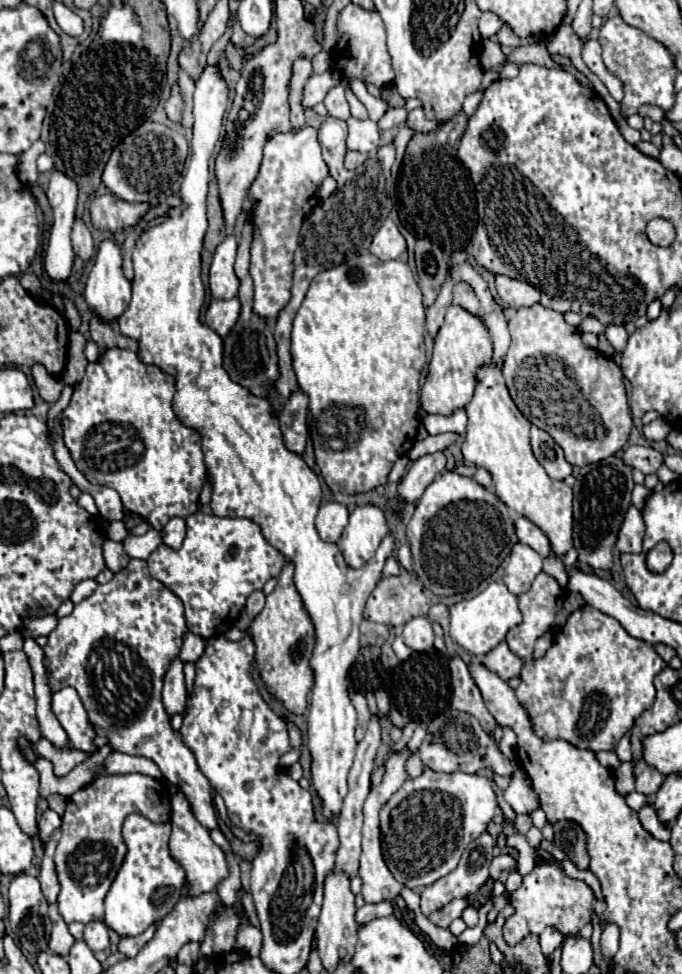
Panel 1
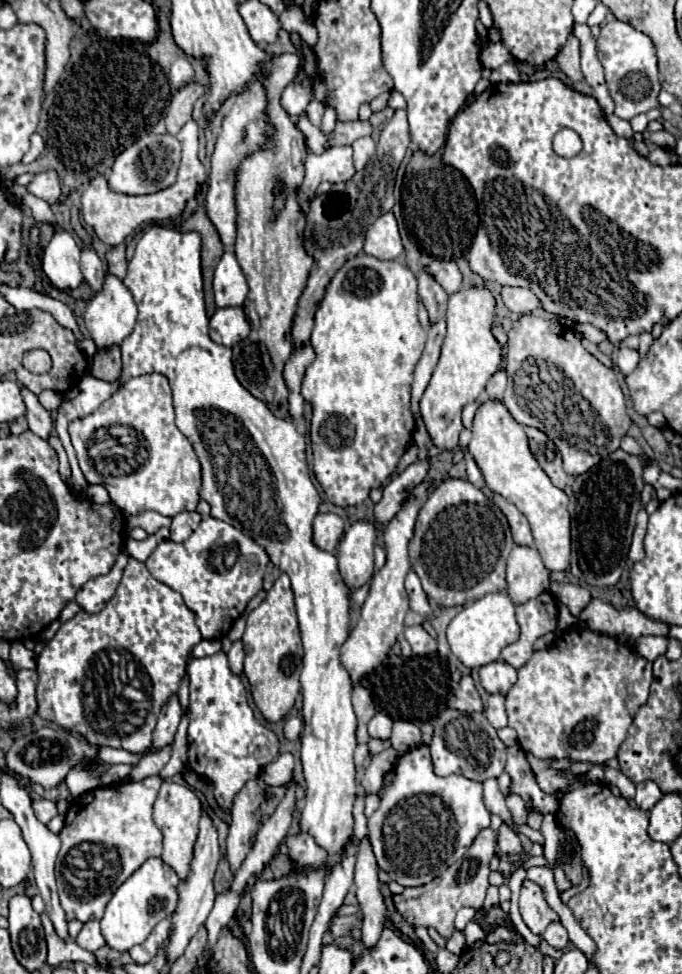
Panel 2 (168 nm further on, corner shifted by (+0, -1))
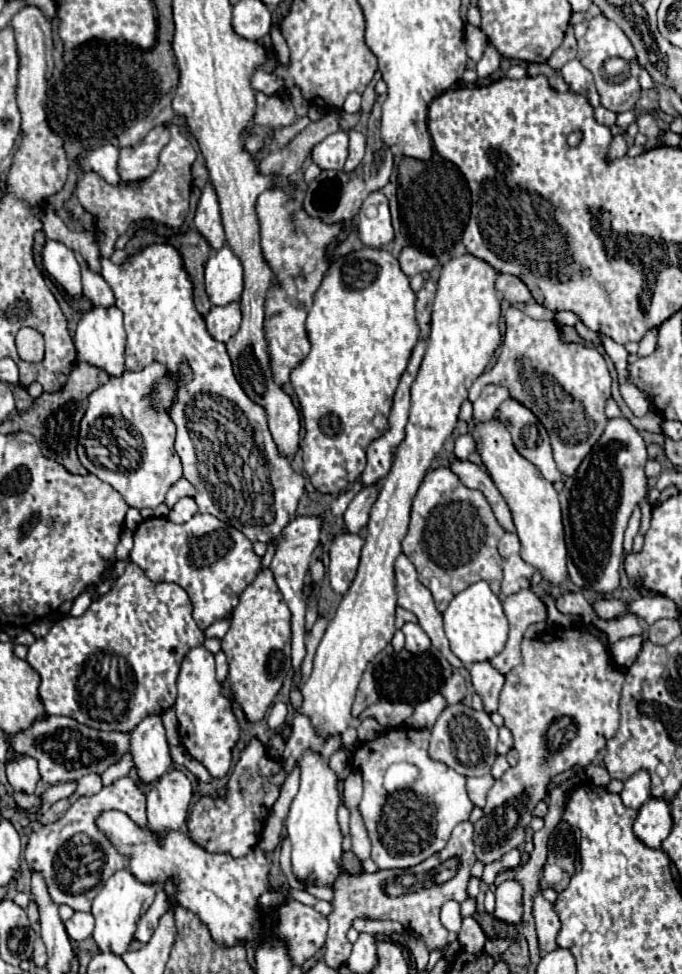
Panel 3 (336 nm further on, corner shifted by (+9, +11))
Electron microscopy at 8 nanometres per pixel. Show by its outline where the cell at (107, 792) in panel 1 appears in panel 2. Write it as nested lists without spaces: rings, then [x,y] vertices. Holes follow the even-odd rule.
[[[148,777],[144,781],[120,781],[110,787],[98,787],[70,803],[66,813],[64,829],[60,831],[60,853],[56,859],[56,883],[60,893],[60,903],[66,911],[66,919],[78,919],[82,923],[102,919],[104,907],[114,895],[114,891],[150,857],[160,857],[162,835],[152,821],[152,807],[162,785],[160,777]]]

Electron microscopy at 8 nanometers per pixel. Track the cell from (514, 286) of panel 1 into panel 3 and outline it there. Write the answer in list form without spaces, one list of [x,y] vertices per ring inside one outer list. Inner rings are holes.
[[[499,275],[497,281],[495,281],[495,287],[503,295],[503,299],[507,299],[509,303],[527,303],[527,301],[531,301],[531,293],[529,293],[527,285],[515,275]]]

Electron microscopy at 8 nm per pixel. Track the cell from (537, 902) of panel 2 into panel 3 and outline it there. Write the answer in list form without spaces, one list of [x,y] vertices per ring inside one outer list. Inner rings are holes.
[[[507,879],[495,889],[495,917],[507,923],[519,925],[523,917],[523,887],[515,879]]]

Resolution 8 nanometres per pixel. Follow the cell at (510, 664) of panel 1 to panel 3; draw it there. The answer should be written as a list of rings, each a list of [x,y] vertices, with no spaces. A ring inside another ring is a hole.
[[[481,661],[481,663],[471,665],[471,681],[473,681],[475,691],[485,701],[485,711],[493,713],[497,709],[499,693],[505,685],[505,675],[495,671],[495,667],[489,661]]]

